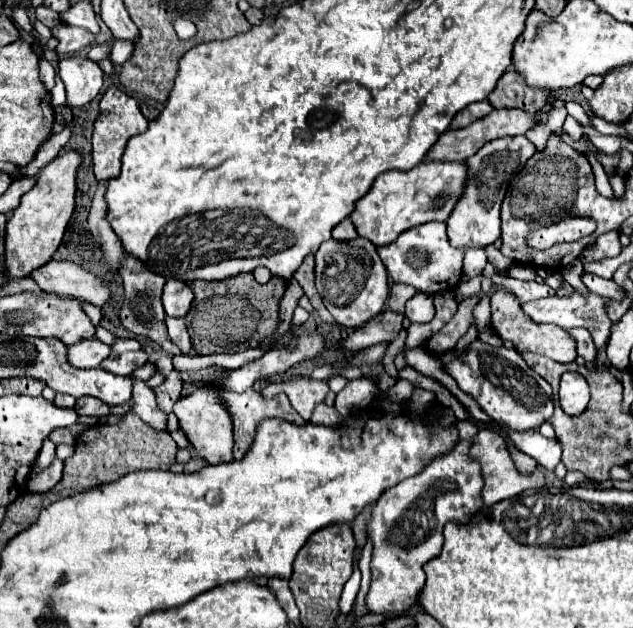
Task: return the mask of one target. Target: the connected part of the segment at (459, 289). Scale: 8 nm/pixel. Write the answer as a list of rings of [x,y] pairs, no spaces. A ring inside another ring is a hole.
[[[483,273],[480,275],[469,279],[464,282],[461,281],[459,285],[454,289],[457,295],[461,296],[473,296],[478,295],[481,292],[481,282],[483,279]]]

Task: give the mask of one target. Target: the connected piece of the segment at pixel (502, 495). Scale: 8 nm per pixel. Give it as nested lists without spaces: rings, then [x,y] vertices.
[[[481,427],[481,429],[479,429],[477,437],[473,439],[471,455],[477,457],[477,461],[479,461],[481,467],[483,467],[483,477],[485,477],[483,501],[485,501],[487,507],[491,507],[493,503],[499,503],[499,501],[503,501],[503,499],[517,497],[517,495],[519,495],[521,491],[525,491],[525,489],[533,489],[533,487],[539,489],[539,487],[545,485],[545,477],[543,477],[543,473],[539,473],[539,471],[535,471],[531,477],[523,477],[523,475],[519,475],[519,473],[515,471],[515,465],[513,465],[513,461],[511,461],[511,455],[509,455],[509,451],[505,449],[505,439],[503,439],[497,431],[493,431],[493,429],[489,429],[489,427]]]

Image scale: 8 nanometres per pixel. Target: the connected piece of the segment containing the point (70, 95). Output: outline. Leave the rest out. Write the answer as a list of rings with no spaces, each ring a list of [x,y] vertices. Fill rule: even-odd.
[[[83,57],[59,61],[59,75],[65,83],[69,107],[87,105],[103,87],[103,71],[97,63]]]

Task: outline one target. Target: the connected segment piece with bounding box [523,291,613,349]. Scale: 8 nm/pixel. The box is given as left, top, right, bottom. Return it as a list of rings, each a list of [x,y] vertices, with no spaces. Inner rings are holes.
[[[573,291],[573,295],[567,295],[567,297],[547,297],[547,299],[537,299],[537,301],[529,301],[529,303],[523,303],[523,311],[537,323],[555,323],[559,327],[565,327],[565,329],[571,329],[571,327],[585,327],[589,329],[589,333],[593,335],[593,341],[597,343],[597,349],[605,345],[607,337],[609,337],[609,329],[611,329],[611,319],[607,317],[607,303],[609,299],[607,297],[601,297],[601,295],[595,295],[591,291],[587,293],[579,293],[579,291]]]

